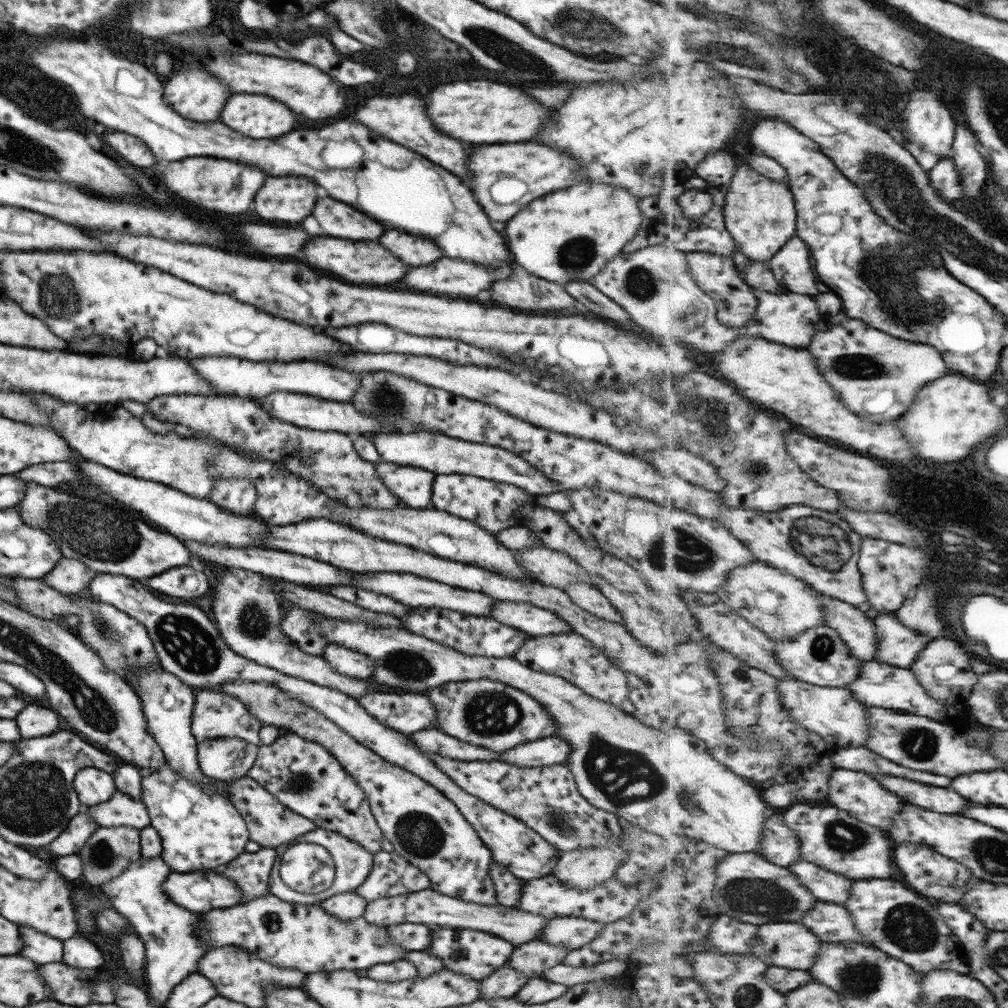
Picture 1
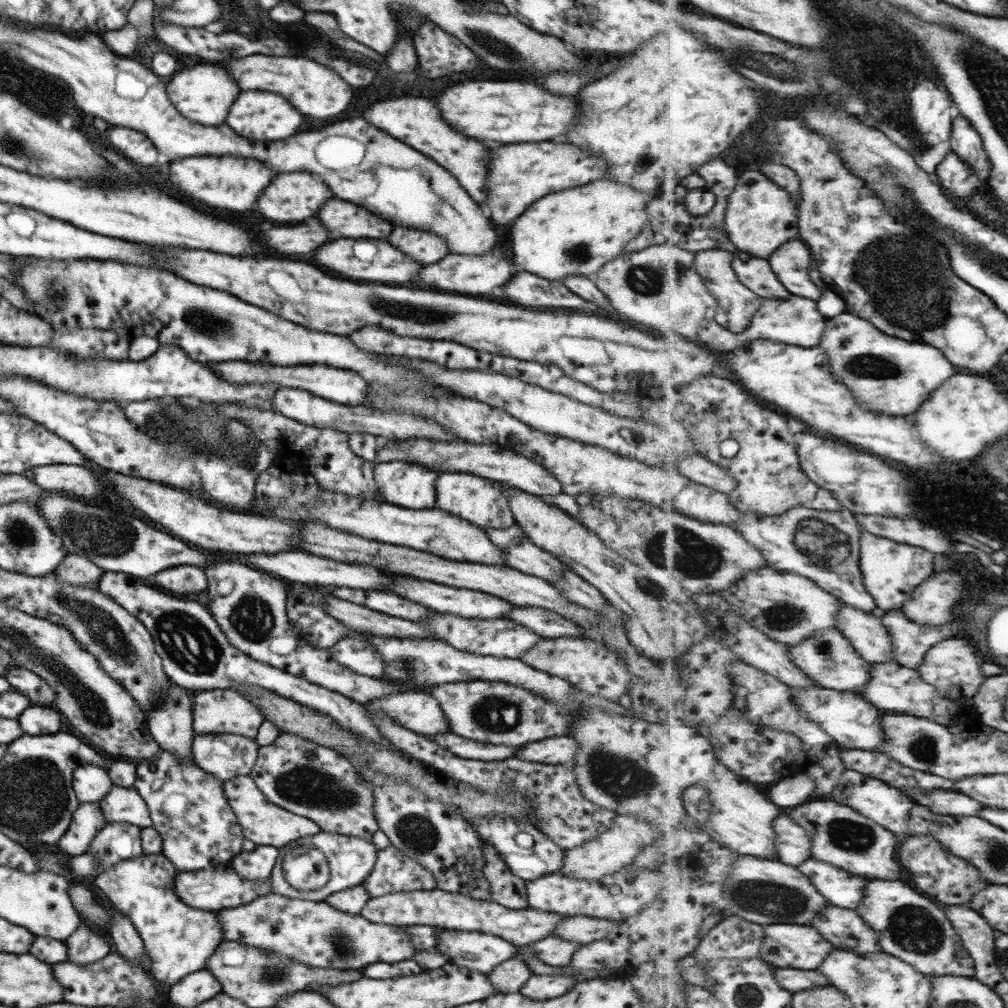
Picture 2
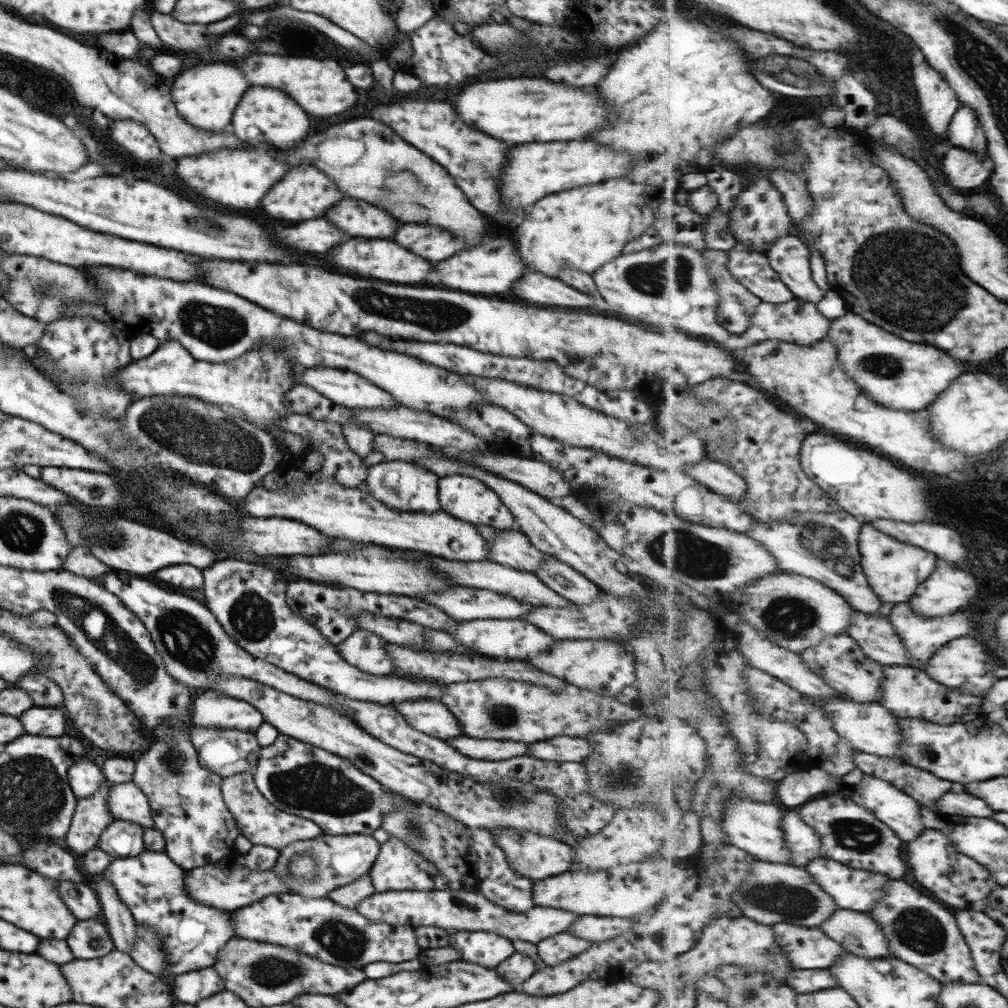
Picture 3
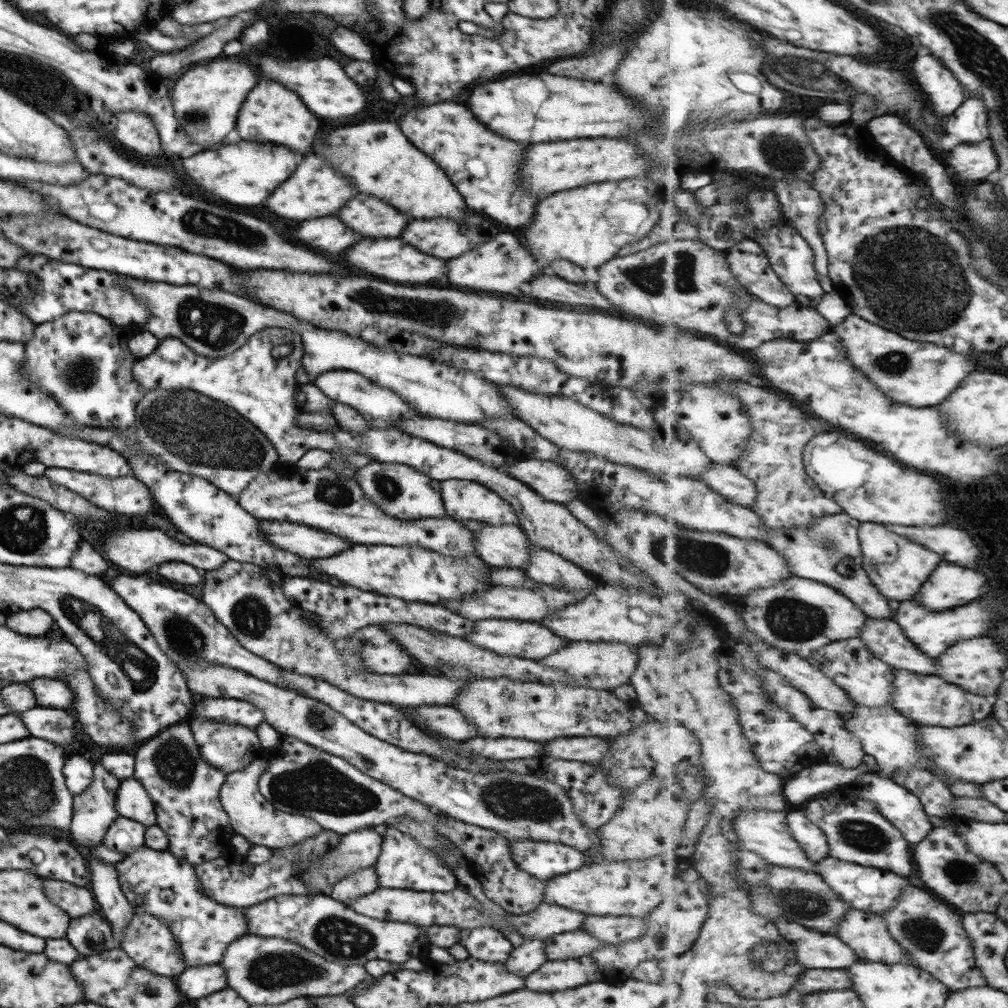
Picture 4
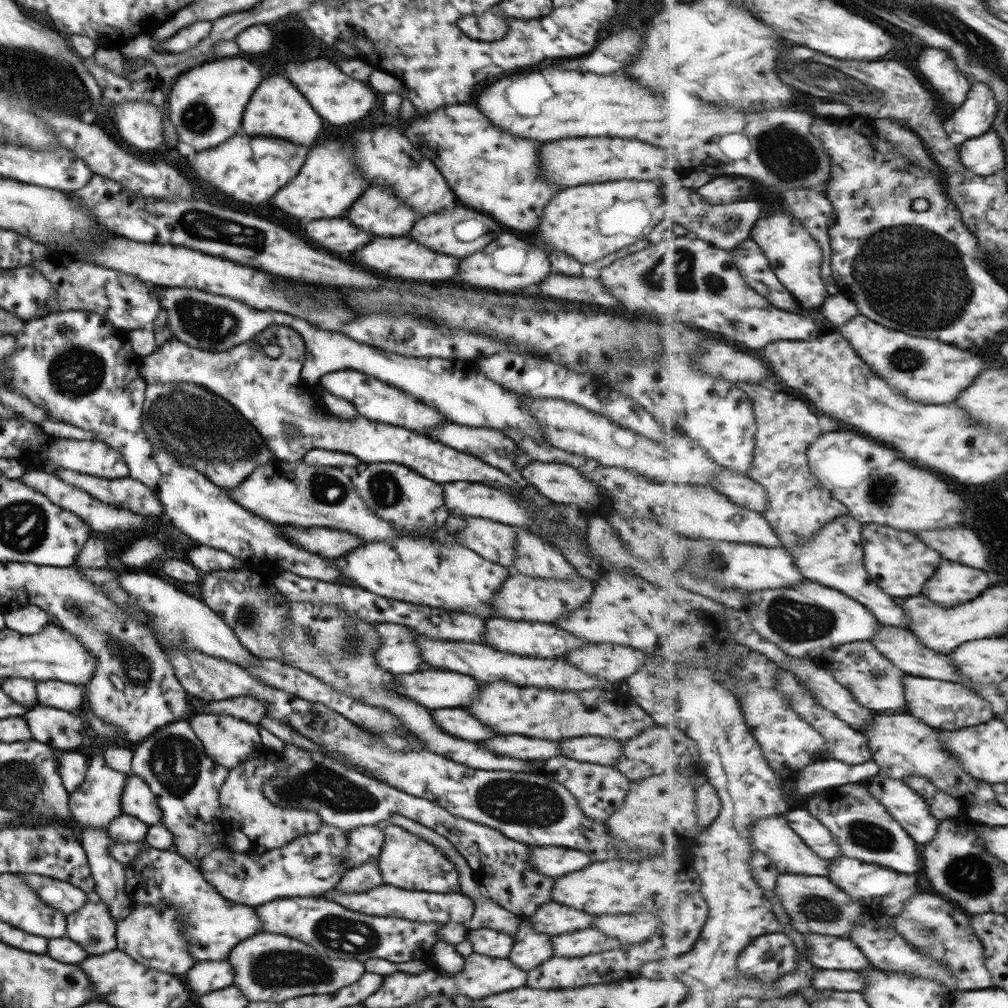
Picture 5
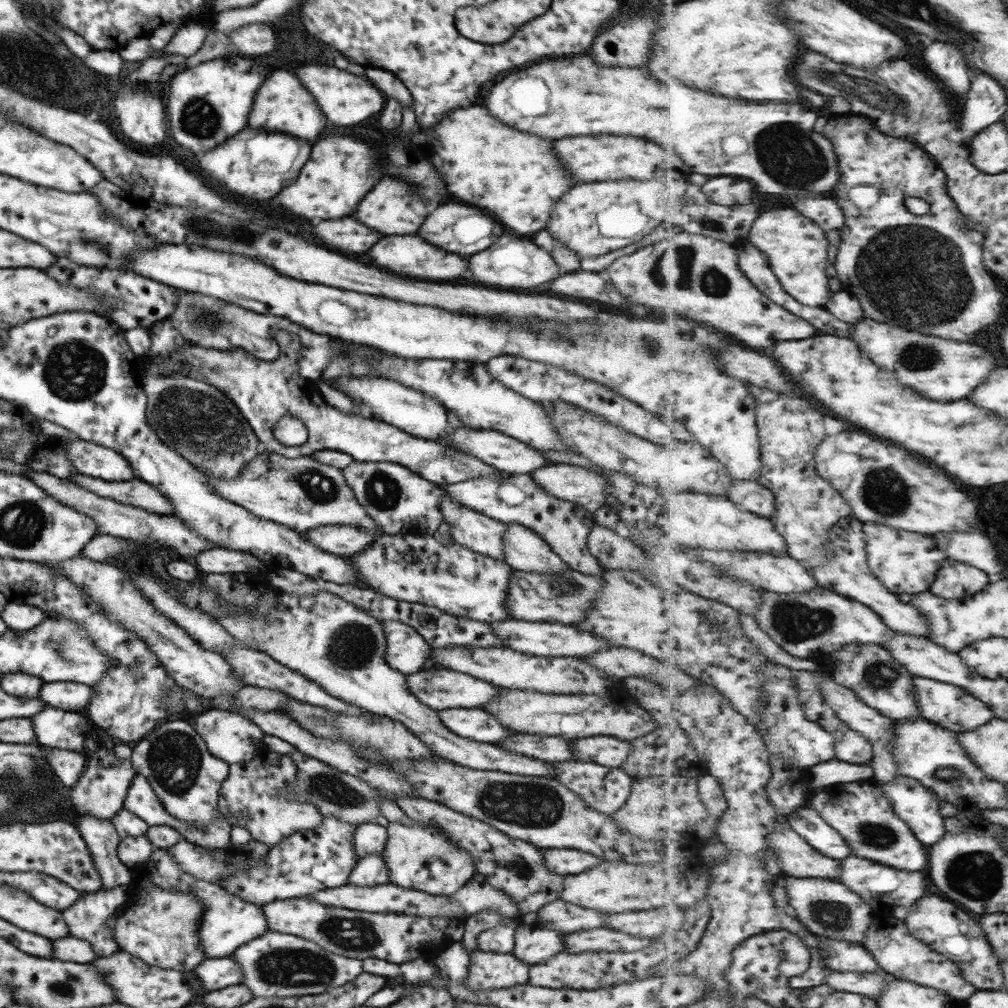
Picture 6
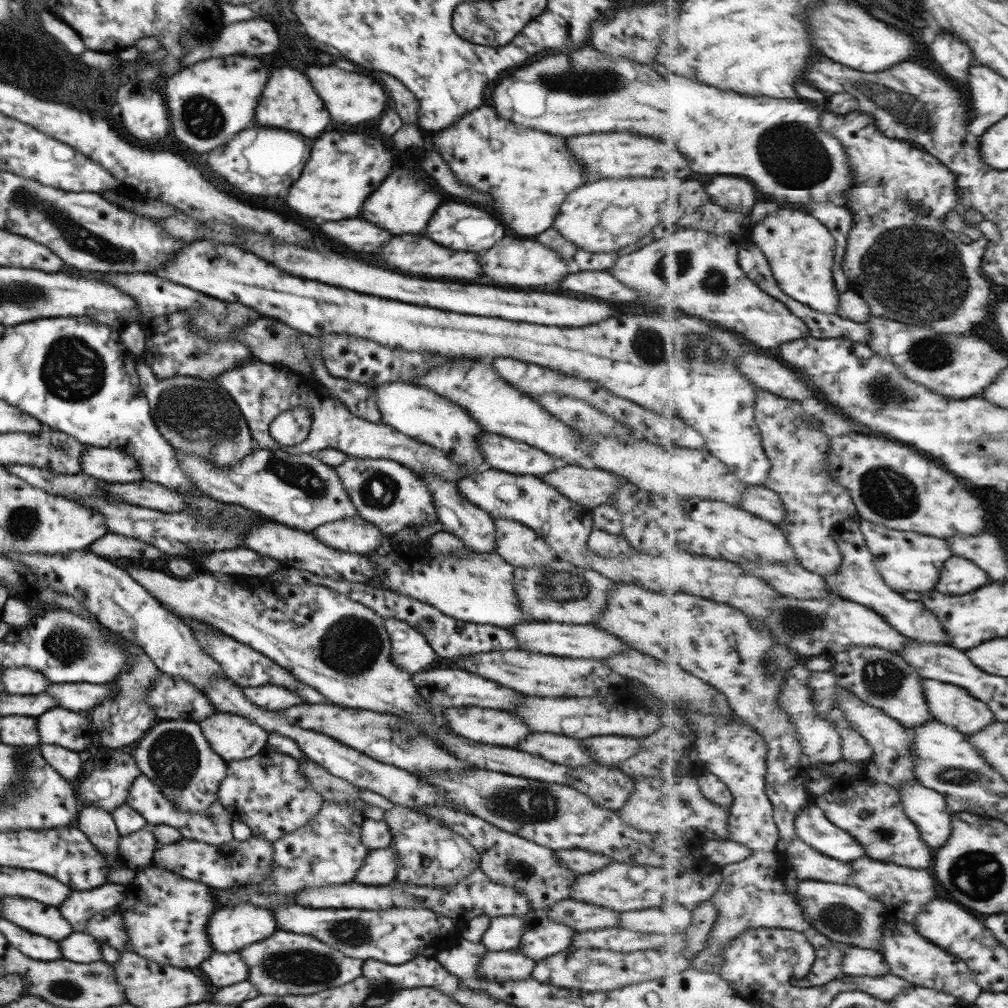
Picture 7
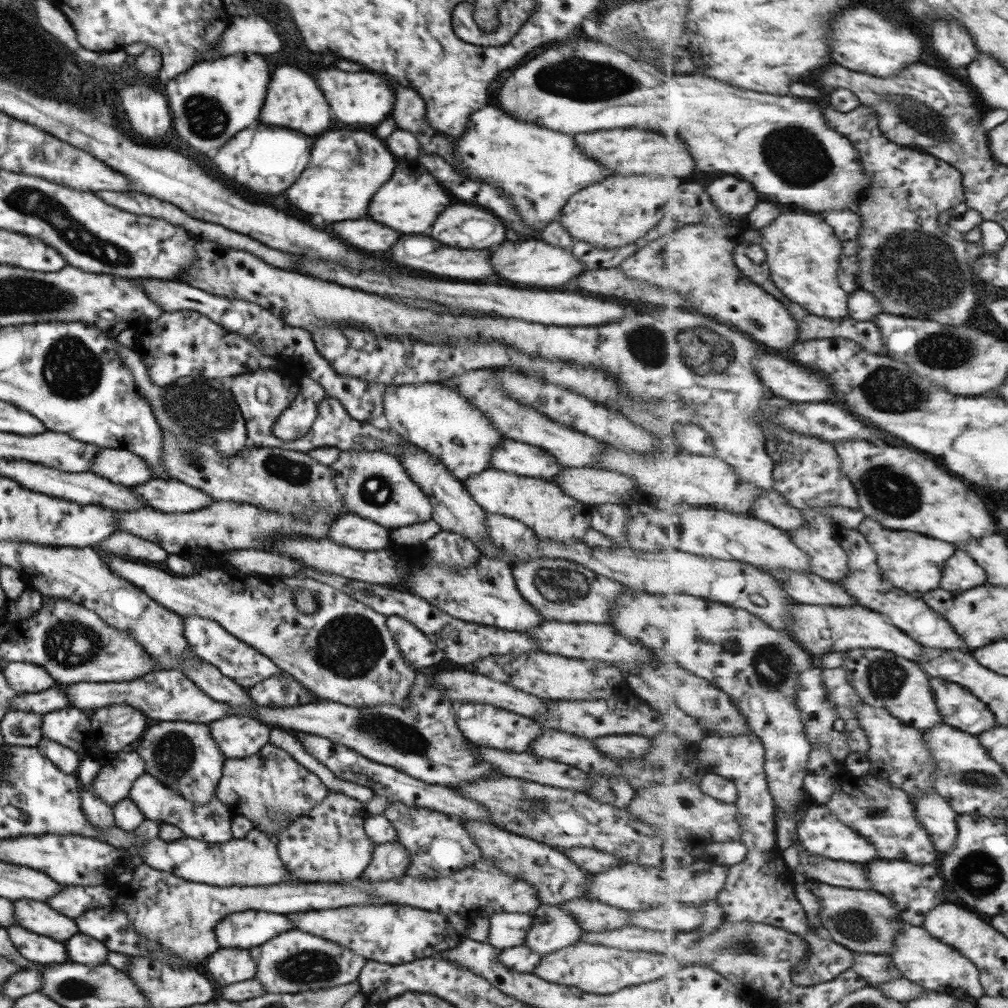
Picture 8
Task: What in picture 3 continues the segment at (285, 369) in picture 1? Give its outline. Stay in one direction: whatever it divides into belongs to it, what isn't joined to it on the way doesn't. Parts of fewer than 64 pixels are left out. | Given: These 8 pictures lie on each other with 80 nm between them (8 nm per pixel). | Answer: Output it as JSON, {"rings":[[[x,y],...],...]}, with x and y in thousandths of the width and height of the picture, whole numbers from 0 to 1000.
{"rings":[[[306,365],[299,373],[289,371],[293,381],[301,381],[325,395],[332,402],[347,406],[384,407],[394,404],[389,393],[348,368],[327,365]]]}

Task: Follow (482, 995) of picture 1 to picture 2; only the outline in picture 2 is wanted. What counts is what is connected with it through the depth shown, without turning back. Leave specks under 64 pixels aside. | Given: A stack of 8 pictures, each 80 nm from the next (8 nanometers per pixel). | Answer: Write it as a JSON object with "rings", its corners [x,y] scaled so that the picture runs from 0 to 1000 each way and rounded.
{"rings":[[[510,947],[505,952],[497,954],[482,967],[489,980],[497,986],[514,984],[525,968],[527,966],[515,947]]]}

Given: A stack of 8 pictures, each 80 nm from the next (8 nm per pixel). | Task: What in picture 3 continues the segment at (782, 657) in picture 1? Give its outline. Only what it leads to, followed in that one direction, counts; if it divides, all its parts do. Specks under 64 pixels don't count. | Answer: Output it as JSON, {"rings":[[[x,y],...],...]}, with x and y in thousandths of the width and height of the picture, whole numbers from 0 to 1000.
{"rings":[[[823,629],[819,631],[813,639],[800,643],[794,649],[803,663],[818,674],[818,677],[828,685],[832,685],[836,690],[846,693],[848,696],[868,697],[871,696],[871,687],[875,675],[877,674],[877,660],[873,657],[864,655],[857,645],[852,641],[850,634],[842,629]]]}

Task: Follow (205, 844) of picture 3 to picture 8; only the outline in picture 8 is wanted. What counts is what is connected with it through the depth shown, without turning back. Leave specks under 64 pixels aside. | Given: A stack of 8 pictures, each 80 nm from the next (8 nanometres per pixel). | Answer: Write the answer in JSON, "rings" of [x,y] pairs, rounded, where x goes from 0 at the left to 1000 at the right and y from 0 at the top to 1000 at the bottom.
{"rings":[[[157,715],[145,722],[131,743],[144,758],[143,767],[165,779],[170,785],[189,797],[201,799],[211,792],[213,779],[219,773],[222,750],[211,738],[205,719],[184,715]]]}

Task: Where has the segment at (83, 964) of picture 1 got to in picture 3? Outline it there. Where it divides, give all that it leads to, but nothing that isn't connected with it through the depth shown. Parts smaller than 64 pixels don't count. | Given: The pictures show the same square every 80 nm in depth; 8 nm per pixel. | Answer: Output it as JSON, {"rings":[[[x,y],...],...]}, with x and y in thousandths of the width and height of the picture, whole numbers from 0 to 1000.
{"rings":[[[101,912],[76,913],[63,934],[76,952],[100,950],[113,941]]]}

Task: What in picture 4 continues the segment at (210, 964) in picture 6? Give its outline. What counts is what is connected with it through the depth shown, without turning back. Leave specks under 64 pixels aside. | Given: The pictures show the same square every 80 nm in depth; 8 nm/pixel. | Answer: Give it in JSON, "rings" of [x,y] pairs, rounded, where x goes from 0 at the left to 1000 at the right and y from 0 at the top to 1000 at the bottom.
{"rings":[[[219,957],[185,959],[175,970],[175,979],[183,993],[189,994],[225,980]]]}

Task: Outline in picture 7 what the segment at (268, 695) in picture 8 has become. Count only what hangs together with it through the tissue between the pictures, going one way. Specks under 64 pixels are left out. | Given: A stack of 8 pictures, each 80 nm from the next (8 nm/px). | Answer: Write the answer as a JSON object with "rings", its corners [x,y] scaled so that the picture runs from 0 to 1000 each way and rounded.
{"rings":[[[261,679],[252,682],[240,682],[241,690],[260,703],[269,705],[287,702],[291,699],[299,698],[300,694],[282,681],[273,681],[272,679]]]}

